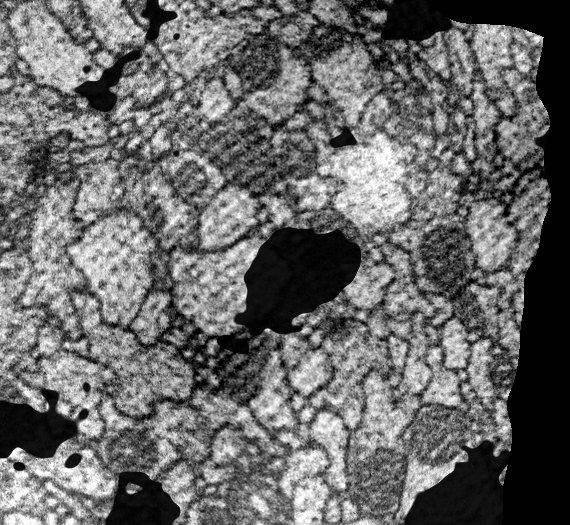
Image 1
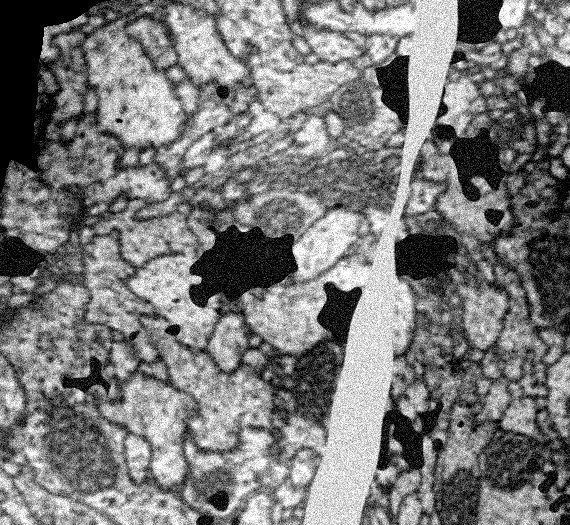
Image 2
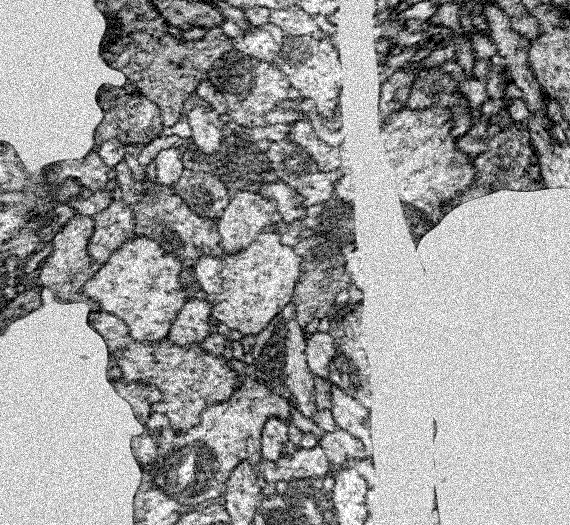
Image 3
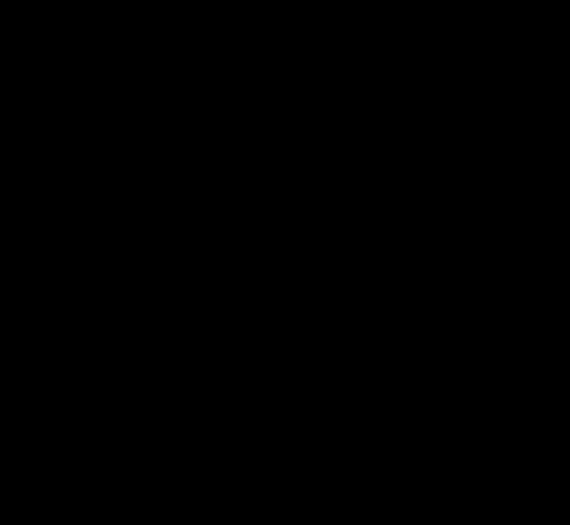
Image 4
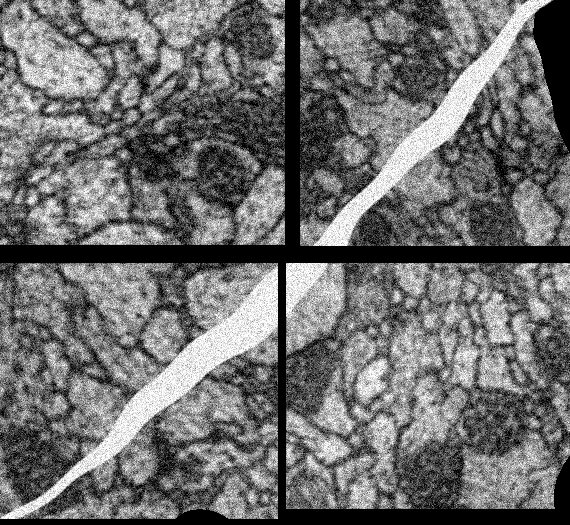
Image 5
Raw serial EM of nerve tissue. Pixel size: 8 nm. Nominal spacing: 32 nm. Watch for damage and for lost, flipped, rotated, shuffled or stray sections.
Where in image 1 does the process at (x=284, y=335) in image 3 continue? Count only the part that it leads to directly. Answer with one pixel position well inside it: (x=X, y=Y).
(x=251, y=375)

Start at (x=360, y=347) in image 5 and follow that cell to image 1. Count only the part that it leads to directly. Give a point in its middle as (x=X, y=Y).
(x=292, y=344)

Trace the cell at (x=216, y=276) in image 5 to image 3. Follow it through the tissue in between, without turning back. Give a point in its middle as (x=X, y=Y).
(x=245, y=292)

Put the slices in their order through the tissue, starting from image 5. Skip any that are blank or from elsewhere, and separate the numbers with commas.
5, 2, 1, 3

